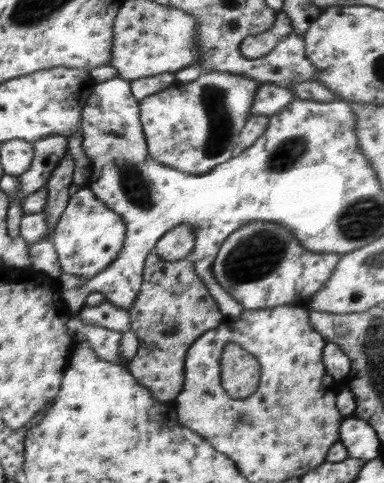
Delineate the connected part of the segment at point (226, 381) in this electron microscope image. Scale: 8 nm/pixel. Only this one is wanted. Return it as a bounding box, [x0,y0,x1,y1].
[222,344,261,398]

